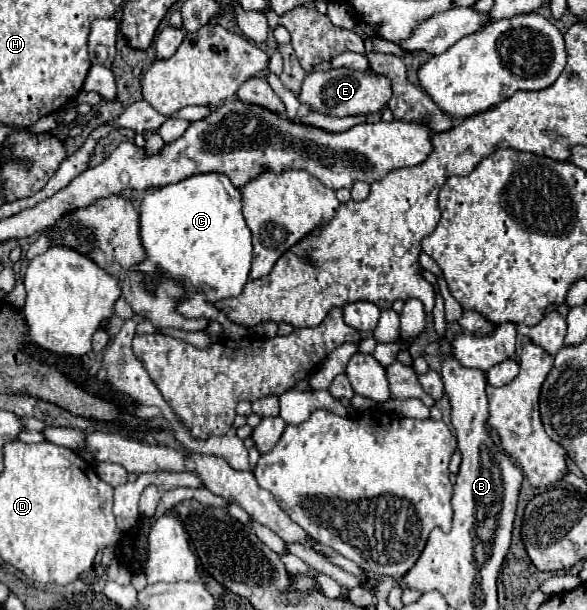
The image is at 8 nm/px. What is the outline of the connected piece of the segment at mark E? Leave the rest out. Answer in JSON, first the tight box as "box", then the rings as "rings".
{"box":[299,68,393,116],"rings":[[[337,68],[337,70],[325,70],[325,72],[311,72],[299,92],[299,102],[307,104],[311,110],[321,114],[333,114],[333,116],[353,116],[353,114],[371,114],[379,112],[387,106],[393,90],[391,80],[383,74],[375,74],[373,70],[349,70],[349,68]]]}

